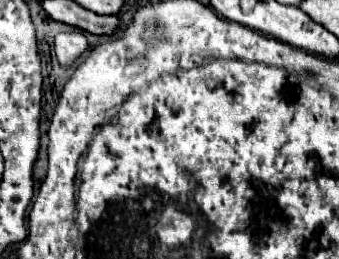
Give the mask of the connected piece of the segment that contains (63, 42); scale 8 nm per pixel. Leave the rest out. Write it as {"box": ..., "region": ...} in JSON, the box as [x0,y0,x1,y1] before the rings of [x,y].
{"box":[54,30,88,66],"region":[[[80,30],[60,32],[60,34],[56,34],[54,46],[56,46],[56,56],[58,56],[60,64],[68,66],[88,48],[88,40],[86,40],[84,32],[80,32]]]}

